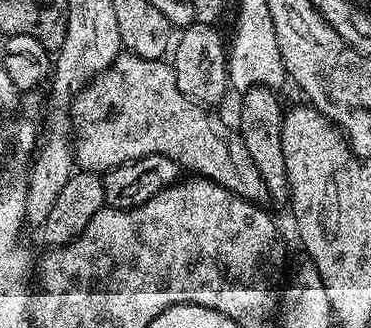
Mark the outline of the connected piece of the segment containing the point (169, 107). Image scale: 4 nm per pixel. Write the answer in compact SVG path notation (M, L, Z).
M120 53L113 65L69 104L78 170L104 173L133 159L160 155L179 162L184 172L211 179L237 197L266 204L266 183L249 157L245 141L232 124L230 127L215 114L219 113L197 106L177 89L170 62Z

